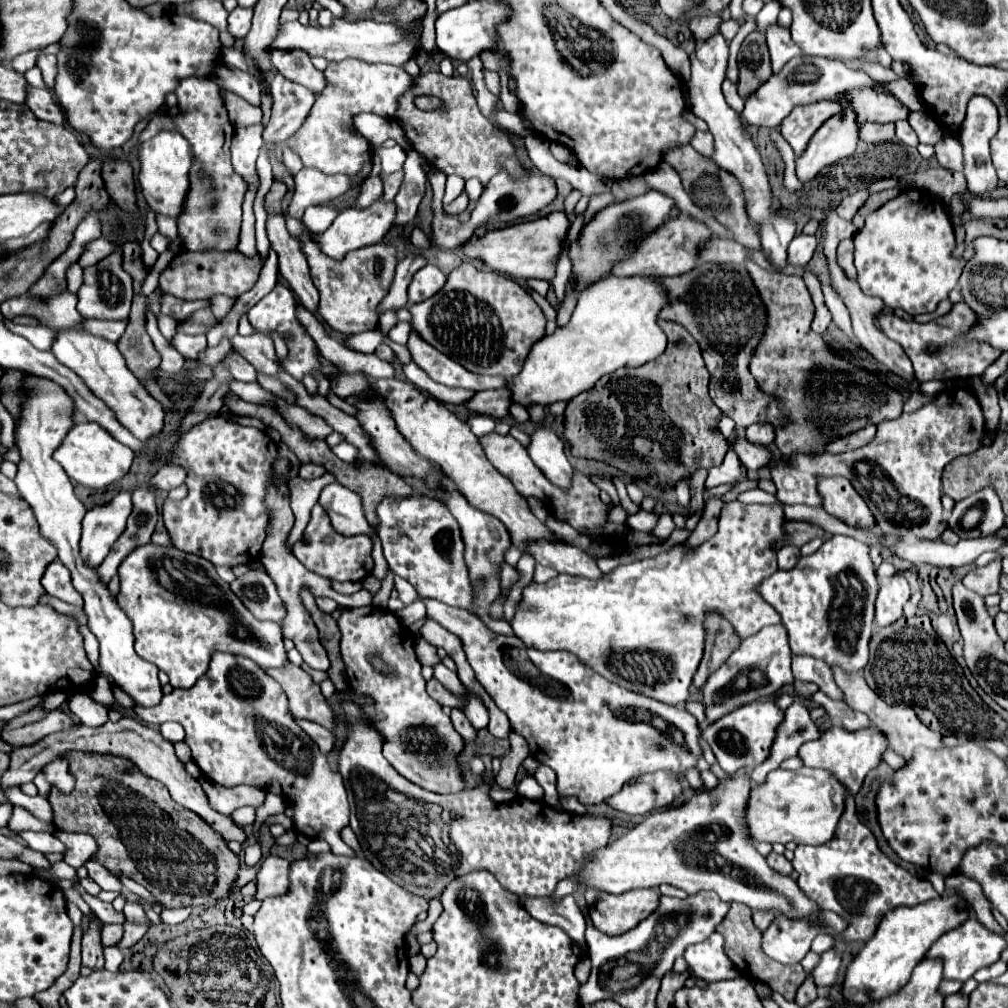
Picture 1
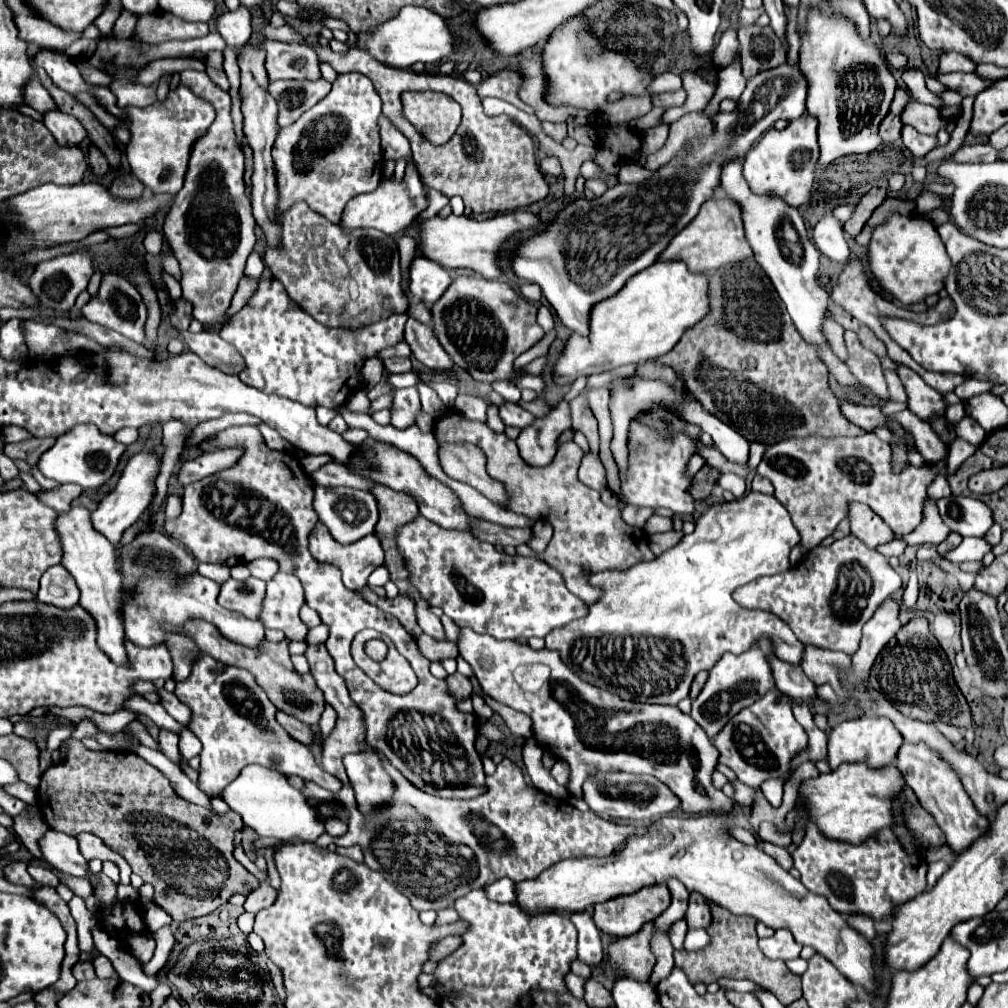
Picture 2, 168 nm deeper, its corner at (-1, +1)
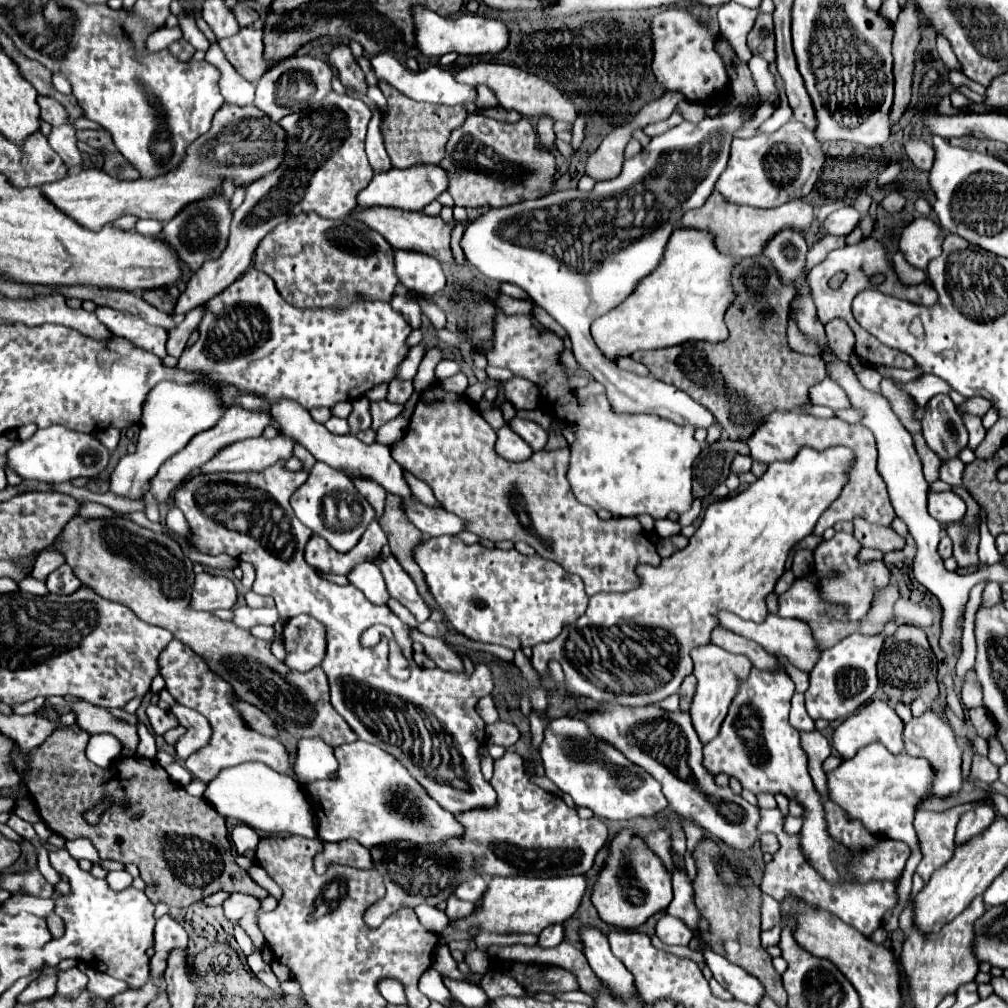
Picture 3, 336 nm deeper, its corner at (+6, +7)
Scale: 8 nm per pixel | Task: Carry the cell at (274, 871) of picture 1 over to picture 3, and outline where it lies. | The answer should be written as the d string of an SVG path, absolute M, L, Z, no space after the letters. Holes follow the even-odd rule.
M231 894L223 902L223 910L229 920L239 920L247 912L257 912L259 908L261 908L261 900L257 900L255 896L249 896L249 894Z

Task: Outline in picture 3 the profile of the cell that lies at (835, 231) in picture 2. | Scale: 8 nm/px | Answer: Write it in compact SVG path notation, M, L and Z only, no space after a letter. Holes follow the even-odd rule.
M839 208L825 218L823 226L829 234L841 236L841 234L849 234L859 220L861 220L861 214L855 208Z

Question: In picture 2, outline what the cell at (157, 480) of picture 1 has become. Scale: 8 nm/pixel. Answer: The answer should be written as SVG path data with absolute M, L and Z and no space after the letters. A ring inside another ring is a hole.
M218 448L212 452L202 452L198 458L186 460L182 464L182 468L178 472L178 480L184 486L198 482L224 468L230 468L232 464L236 464L236 460L240 460L240 456L242 456L240 448Z

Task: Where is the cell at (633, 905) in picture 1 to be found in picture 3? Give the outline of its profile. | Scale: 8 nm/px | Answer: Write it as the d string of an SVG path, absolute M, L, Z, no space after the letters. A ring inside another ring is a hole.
M621 830L611 842L605 868L599 874L599 884L591 894L599 918L617 928L639 928L649 916L665 910L671 900L671 874L665 870L661 860L645 846L641 836Z

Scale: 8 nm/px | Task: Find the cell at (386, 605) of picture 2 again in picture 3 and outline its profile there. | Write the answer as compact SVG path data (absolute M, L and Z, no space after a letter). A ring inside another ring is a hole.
M409 630L409 636L411 636L413 642L421 642L425 646L425 652L435 660L435 664L441 670L447 670L447 668L451 668L453 672L459 672L459 670L463 672L465 670L461 656L447 642L443 642L439 638L425 636L419 630Z

